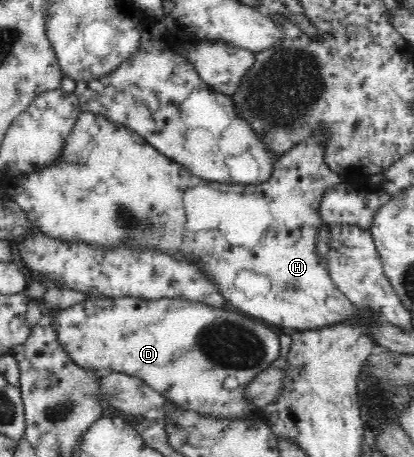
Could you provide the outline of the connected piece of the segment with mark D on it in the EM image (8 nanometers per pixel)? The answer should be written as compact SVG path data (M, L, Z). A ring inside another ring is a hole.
M105 297L105 298L87 298L84 301L58 310L52 317L53 327L56 329L58 341L63 349L69 354L69 357L77 366L85 370L101 371L106 373L125 373L126 375L135 375L145 384L150 385L158 393L161 393L170 406L183 409L185 411L197 411L205 416L217 416L217 418L249 418L251 412L256 412L255 406L245 401L245 389L247 384L251 383L261 371L265 371L267 366L272 365L279 357L279 338L269 327L262 325L261 322L255 323L253 318L248 315L239 315L233 311L223 311L227 308L213 307L199 301L191 301L181 298L161 298L157 300L146 300L139 297Z

